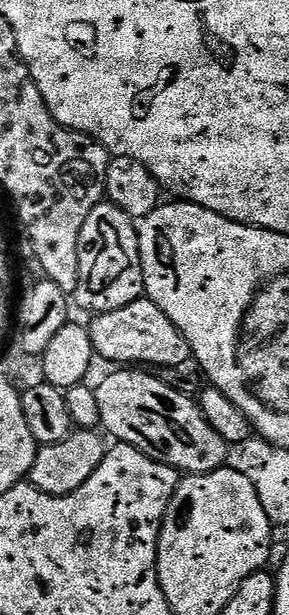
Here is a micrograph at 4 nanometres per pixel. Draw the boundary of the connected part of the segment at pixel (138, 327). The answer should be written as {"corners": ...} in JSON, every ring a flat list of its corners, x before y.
{"corners":[[147,297,135,299,130,305,113,311,101,311,90,323,92,340,97,356,101,360,109,359,112,365,148,365,153,363,156,369,162,367,177,367,192,359,192,350,186,337,158,309,158,305]]}

